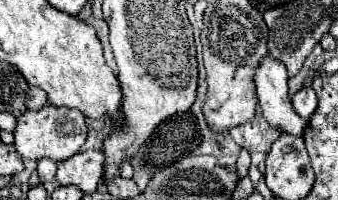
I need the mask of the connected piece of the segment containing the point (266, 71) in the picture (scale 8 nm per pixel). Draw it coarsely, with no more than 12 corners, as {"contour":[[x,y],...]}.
{"contour":[[272,55],[254,75],[262,115],[280,133],[302,135],[286,67]]}

